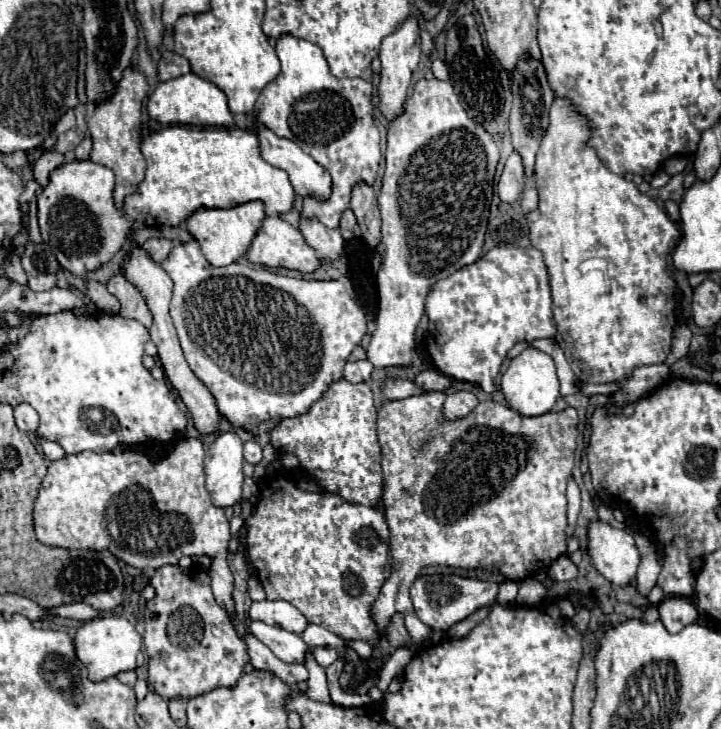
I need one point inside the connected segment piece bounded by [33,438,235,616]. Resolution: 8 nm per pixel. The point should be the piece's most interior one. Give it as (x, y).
(149, 509)

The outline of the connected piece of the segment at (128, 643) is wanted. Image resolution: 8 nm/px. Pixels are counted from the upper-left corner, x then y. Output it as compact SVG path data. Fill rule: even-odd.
M107 616L107 618L95 618L95 620L85 622L77 630L77 634L73 636L73 642L75 642L77 658L89 670L89 678L93 682L101 682L101 680L105 680L109 676L117 676L119 672L137 668L135 658L137 658L137 654L141 650L143 638L127 618Z

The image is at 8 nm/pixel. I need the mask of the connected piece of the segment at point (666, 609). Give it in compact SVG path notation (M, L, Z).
M681 596L665 598L663 602L659 602L657 608L659 608L659 614L661 614L661 622L673 634L683 630L683 626L689 626L691 622L697 620L695 604L687 598L681 598Z

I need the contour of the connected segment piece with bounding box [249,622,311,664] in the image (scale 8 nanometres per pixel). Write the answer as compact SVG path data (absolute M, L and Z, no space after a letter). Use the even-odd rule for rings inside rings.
M251 622L251 634L257 636L265 646L271 648L271 652L289 664L305 664L307 652L311 650L307 642L299 634L287 632L279 626L267 626L263 622Z

